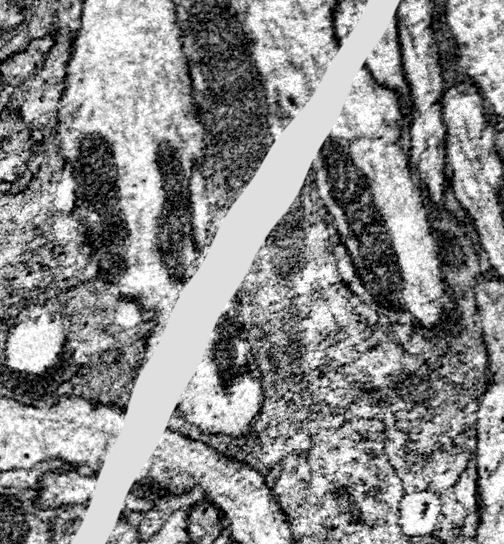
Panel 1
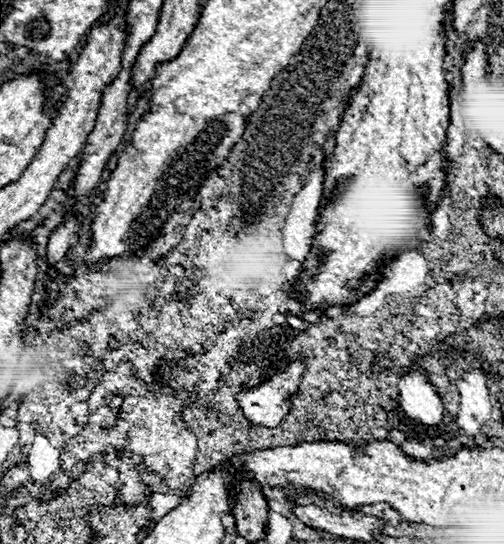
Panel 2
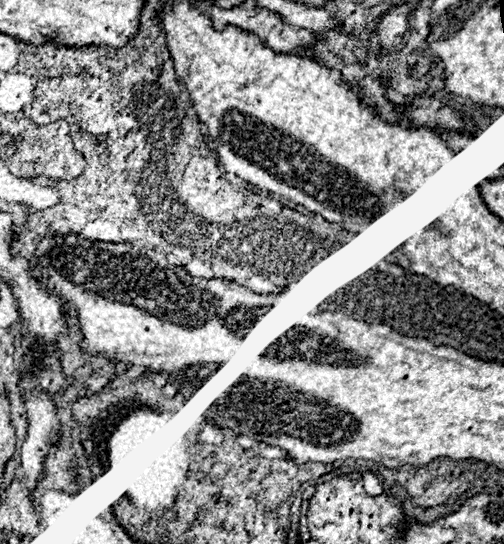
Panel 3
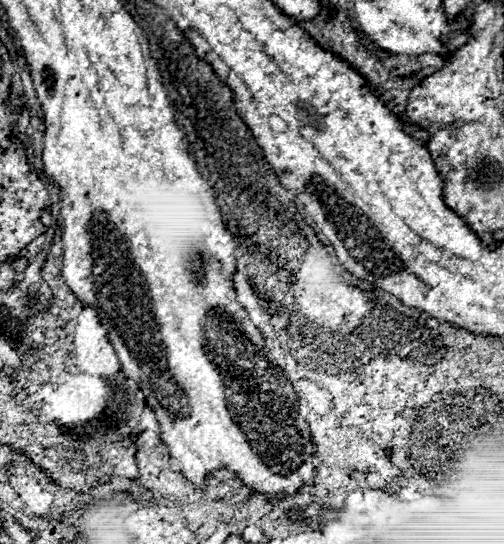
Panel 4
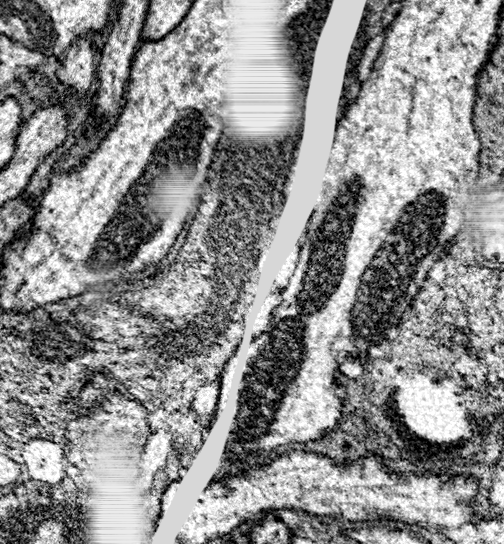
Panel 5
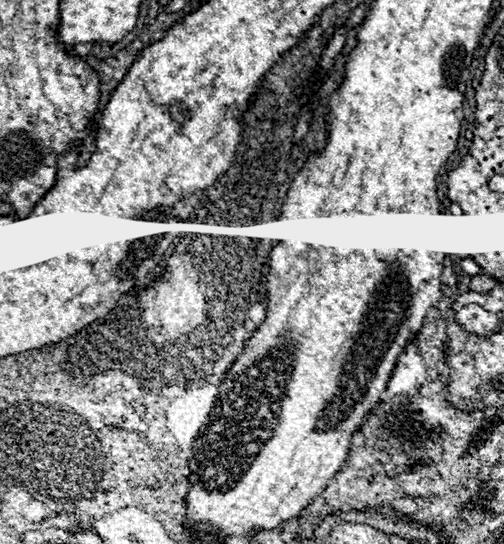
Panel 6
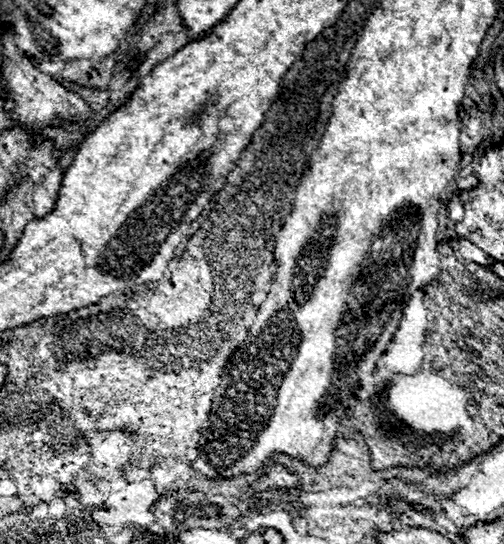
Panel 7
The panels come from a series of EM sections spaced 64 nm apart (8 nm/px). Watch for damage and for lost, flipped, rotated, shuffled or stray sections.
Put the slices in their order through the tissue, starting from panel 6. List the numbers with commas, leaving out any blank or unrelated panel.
6, 4, 7, 3, 5, 1, 2

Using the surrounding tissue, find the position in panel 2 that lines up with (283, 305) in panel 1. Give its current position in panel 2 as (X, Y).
(232, 291)

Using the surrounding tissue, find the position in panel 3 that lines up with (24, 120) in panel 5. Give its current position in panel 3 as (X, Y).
(357, 17)

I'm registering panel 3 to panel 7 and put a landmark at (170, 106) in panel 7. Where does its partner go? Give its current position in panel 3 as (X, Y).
(397, 157)

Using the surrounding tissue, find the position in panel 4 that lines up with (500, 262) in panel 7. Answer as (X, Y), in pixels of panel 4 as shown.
(1, 261)

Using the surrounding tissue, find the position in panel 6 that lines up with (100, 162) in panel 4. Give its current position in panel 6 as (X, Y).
(401, 148)

